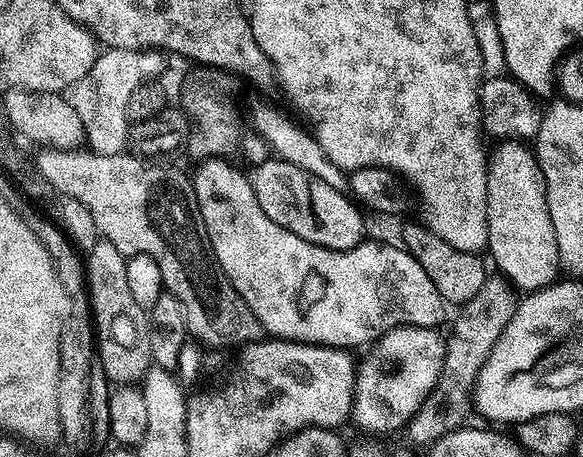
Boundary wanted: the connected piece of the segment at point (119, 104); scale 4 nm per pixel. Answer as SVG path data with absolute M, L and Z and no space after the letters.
M104 49L91 70L75 84L69 99L83 121L86 143L97 153L122 153L128 145L129 121L126 118L128 99L141 84L148 83L164 72L166 56L160 49Z

